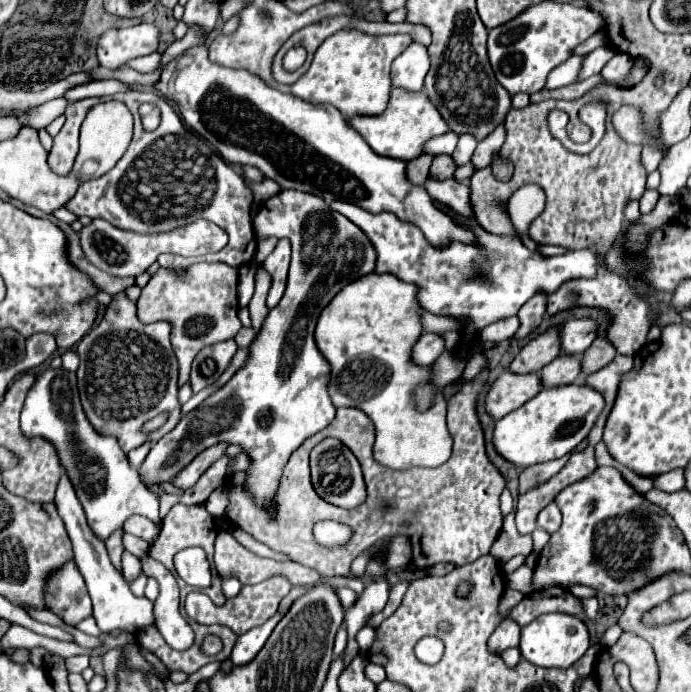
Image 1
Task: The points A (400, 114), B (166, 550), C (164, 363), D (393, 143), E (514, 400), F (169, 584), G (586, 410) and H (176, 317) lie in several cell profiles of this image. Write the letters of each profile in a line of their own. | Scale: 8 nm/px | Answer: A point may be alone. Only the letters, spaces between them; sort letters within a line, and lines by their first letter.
A D
B
C
E
F
G
H

